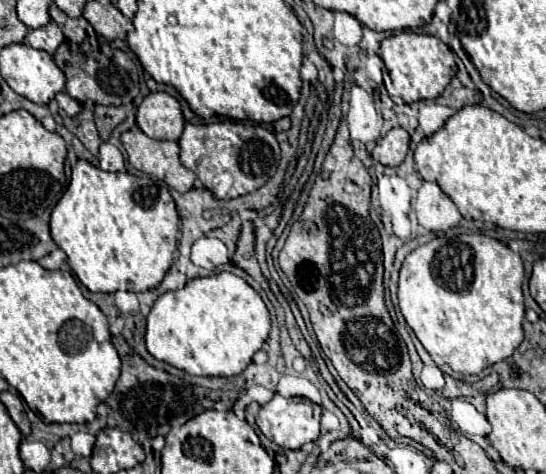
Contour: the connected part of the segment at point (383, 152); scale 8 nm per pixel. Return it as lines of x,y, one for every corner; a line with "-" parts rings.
394,127
376,143
372,157
386,167
396,167
404,161
408,145
410,145
410,135
402,127

